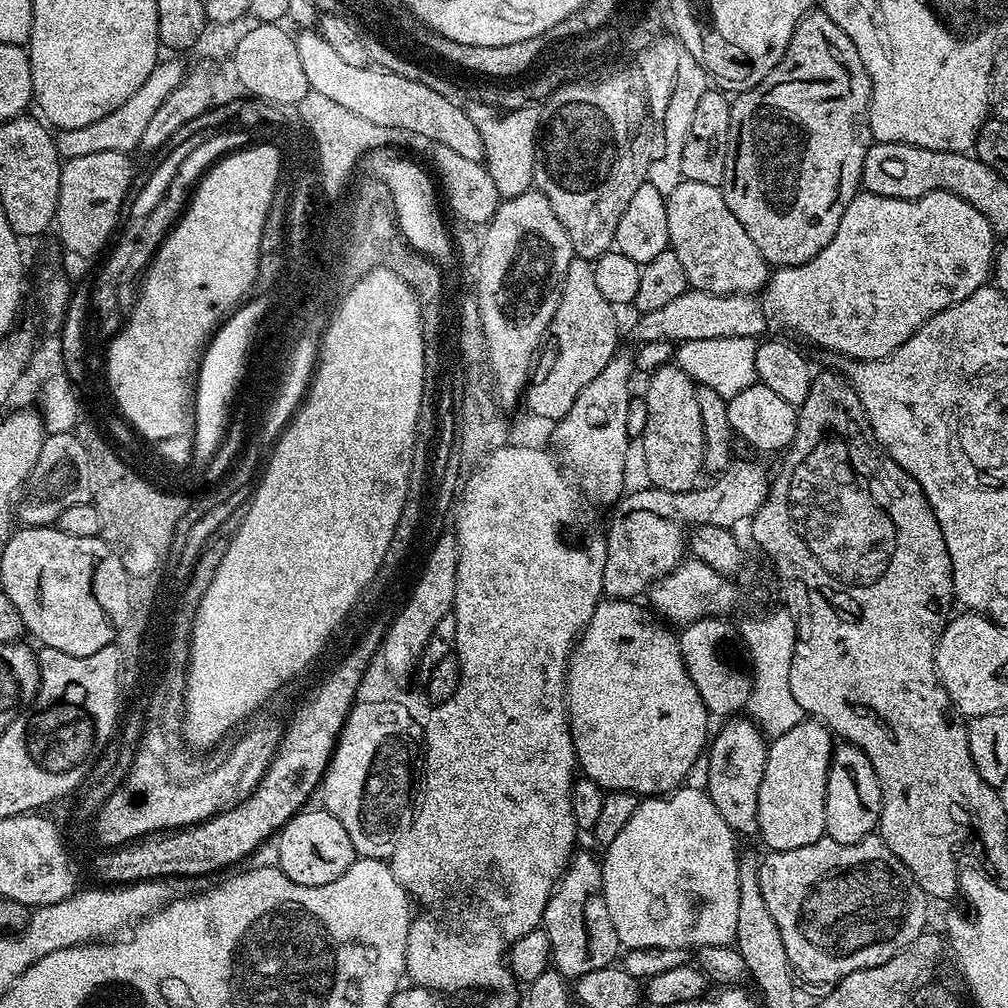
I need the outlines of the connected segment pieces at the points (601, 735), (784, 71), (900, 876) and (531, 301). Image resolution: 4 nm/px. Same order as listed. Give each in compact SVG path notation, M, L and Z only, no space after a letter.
M601 599L573 647L568 661L566 683L568 685L568 724L572 728L572 744L576 747L576 763L579 771L590 777L599 788L608 792L634 792L641 798L647 798L674 792L685 783L695 760L705 755L706 745L710 740L710 731L708 732L710 713L708 707L702 702L702 694L698 694L698 686L694 686L682 662L677 633L651 607L641 604L636 600Z
M813 10L800 20L800 25L796 27L790 38L790 46L786 46L786 54L780 59L778 66L774 66L774 70L770 70L770 74L766 74L762 82L758 82L753 88L743 89L737 96L740 97L732 100L730 114L730 130L734 133L734 143L728 149L726 174L722 185L726 206L730 206L730 214L734 214L738 222L742 222L742 230L750 234L754 246L758 246L758 254L762 254L762 258L768 265L789 268L810 262L810 258L814 258L818 250L830 246L830 238L838 234L838 222L842 222L842 214L846 214L846 206L850 206L850 202L862 188L860 183L862 166L866 162L868 149L874 143L868 117L872 101L872 83L866 74L866 66L862 66L862 58L858 58L858 50L854 50L854 42L850 42L850 38L846 38L846 34L842 34L842 30L834 26L832 19L823 10Z
M878 834L862 838L862 842L843 844L834 842L829 836L824 835L821 840L810 846L798 846L798 850L782 850L781 852L769 851L760 862L760 885L762 898L766 898L766 906L770 906L770 914L774 914L774 922L778 922L778 930L782 934L782 946L786 946L786 954L790 958L793 969L798 973L801 981L809 980L812 984L828 984L835 986L846 974L854 974L854 970L866 970L870 966L882 966L894 958L906 946L910 946L929 927L928 924L928 893L918 886L914 874L903 864L896 855L886 846L884 839Z
M535 190L501 199L486 231L484 240L479 241L480 254L476 265L477 304L496 394L501 405L508 406L525 395L534 361L545 343L554 310L558 310L566 270L570 270L574 253L562 222L558 222L558 214L554 214L554 206L550 206L548 199Z

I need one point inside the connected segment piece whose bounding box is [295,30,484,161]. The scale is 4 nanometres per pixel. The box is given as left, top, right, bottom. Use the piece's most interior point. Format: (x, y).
(390, 101)

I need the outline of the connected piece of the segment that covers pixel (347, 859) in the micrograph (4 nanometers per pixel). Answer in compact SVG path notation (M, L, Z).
M302 810L294 818L290 818L290 822L286 822L284 828L280 829L274 840L277 860L275 863L280 871L286 874L286 878L290 878L290 882L298 882L298 886L326 886L326 882L334 882L334 878L342 878L342 874L346 874L353 860L357 859L357 854L350 842L350 834L346 834L346 826L342 826L342 822L334 818L334 814L326 810L308 811Z

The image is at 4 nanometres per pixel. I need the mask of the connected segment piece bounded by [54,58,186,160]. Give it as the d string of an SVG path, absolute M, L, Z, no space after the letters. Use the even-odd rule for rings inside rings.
M161 59L154 66L150 78L146 78L146 82L142 82L142 86L138 86L138 90L134 90L134 94L130 94L130 98L126 98L126 102L122 102L118 110L106 114L106 118L98 118L98 122L90 122L90 126L78 126L78 130L59 129L54 136L56 155L68 160L103 151L134 153L134 150L137 151L140 148L146 122L154 114L154 110L158 110L158 106L166 102L166 94L175 90L185 77L186 69L184 70L178 61Z

